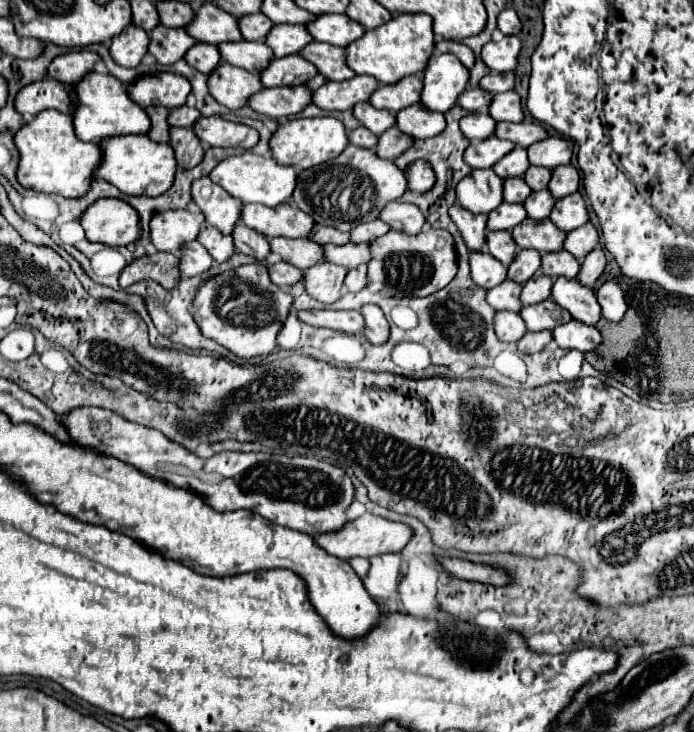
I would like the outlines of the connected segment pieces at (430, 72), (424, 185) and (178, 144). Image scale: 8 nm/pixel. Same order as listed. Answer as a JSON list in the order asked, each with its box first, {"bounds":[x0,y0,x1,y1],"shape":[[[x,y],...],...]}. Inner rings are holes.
[{"bounds":[423,54,469,112],"shape":[[[433,54],[423,76],[423,104],[435,112],[449,112],[467,90],[469,70],[455,54]]]},{"bounds":[407,162,435,194],"shape":[[[413,162],[407,170],[407,182],[409,182],[409,190],[425,194],[435,186],[435,172],[431,170],[431,166],[427,166],[427,162]]]},{"bounds":[169,128,205,168],"shape":[[[171,128],[169,144],[175,150],[175,158],[181,168],[195,168],[205,156],[205,148],[191,128]]]}]

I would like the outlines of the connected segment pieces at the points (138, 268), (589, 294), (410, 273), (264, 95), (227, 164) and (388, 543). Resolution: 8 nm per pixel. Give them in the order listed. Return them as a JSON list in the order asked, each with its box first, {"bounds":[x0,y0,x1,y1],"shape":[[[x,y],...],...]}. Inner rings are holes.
[{"bounds":[119,252,181,290],"shape":[[[153,252],[143,258],[133,260],[119,278],[119,286],[127,288],[141,280],[155,280],[163,288],[173,290],[181,278],[179,258],[171,252]]]},{"bounds":[553,278,601,326],"shape":[[[557,278],[553,286],[553,300],[571,312],[571,316],[587,326],[595,326],[601,320],[601,306],[595,292],[583,286],[579,280]]]},{"bounds":[369,228,457,296],"shape":[[[431,228],[429,232],[411,236],[405,232],[387,232],[383,238],[377,238],[375,242],[371,242],[371,252],[375,254],[375,258],[371,258],[369,266],[369,278],[371,282],[385,282],[387,288],[401,292],[405,296],[429,296],[435,294],[437,290],[445,288],[457,274],[457,254],[455,254],[455,244],[451,234],[447,234],[445,230],[435,230]]]},{"bounds":[249,86,313,120],"shape":[[[283,86],[275,90],[271,88],[261,90],[255,98],[251,98],[249,106],[259,114],[279,120],[303,112],[305,106],[309,106],[311,102],[313,102],[313,90],[309,90],[307,86],[293,86],[293,88]]]},{"bounds":[209,152,299,208],"shape":[[[247,152],[247,154],[231,156],[231,158],[219,162],[219,166],[211,172],[209,178],[245,204],[257,202],[257,204],[265,204],[265,206],[273,208],[273,206],[279,206],[279,204],[285,204],[291,200],[293,190],[297,186],[297,176],[299,176],[297,170],[291,166],[281,166],[275,160]]]},{"bounds":[317,514,413,560],"shape":[[[365,514],[357,520],[351,520],[347,526],[343,526],[343,530],[335,532],[335,534],[323,534],[317,538],[317,544],[329,552],[331,556],[337,556],[341,560],[351,560],[355,556],[361,558],[373,558],[377,554],[387,554],[387,552],[401,552],[407,542],[411,540],[413,530],[411,526],[403,524],[403,522],[391,522],[387,518],[375,516],[375,514]]]}]

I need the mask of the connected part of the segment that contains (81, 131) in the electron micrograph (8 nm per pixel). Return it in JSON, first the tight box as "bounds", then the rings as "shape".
{"bounds":[73,72,151,142],"shape":[[[91,72],[83,82],[75,84],[79,106],[73,114],[75,134],[85,142],[101,142],[103,138],[111,136],[125,136],[125,134],[147,134],[151,128],[151,120],[143,108],[139,108],[127,94],[123,82],[119,82],[111,74]]]}

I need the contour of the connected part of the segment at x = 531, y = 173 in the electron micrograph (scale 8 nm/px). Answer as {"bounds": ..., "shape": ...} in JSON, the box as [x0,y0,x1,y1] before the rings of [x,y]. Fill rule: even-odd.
{"bounds":[525,166,551,190],"shape":[[[531,166],[525,174],[525,182],[531,186],[531,190],[545,190],[551,180],[551,170],[547,168],[535,168]]]}

